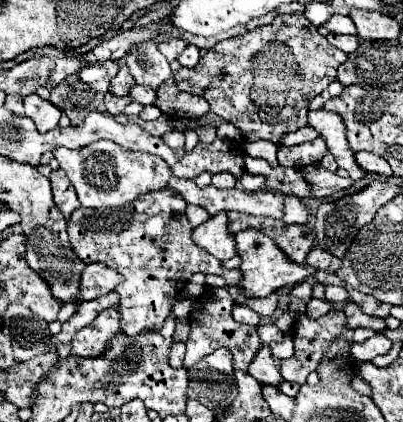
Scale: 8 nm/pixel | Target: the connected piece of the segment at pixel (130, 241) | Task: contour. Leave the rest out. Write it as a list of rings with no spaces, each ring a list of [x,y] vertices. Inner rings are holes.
[[[161,189],[159,193],[147,193],[147,197],[139,197],[139,201],[135,201],[135,205],[129,205],[127,209],[99,209],[99,211],[95,209],[93,211],[93,209],[79,207],[71,217],[69,237],[71,237],[71,249],[75,251],[75,255],[83,263],[101,261],[113,267],[115,271],[119,271],[127,279],[127,287],[121,287],[115,291],[121,295],[121,303],[117,305],[117,311],[121,313],[121,327],[131,337],[141,335],[145,331],[161,329],[159,325],[163,325],[163,321],[171,313],[173,299],[183,291],[183,287],[187,285],[187,279],[193,273],[201,271],[201,273],[223,275],[227,279],[227,285],[239,285],[239,281],[243,279],[243,273],[239,273],[241,269],[227,271],[223,267],[223,261],[219,261],[209,251],[193,243],[191,239],[193,227],[185,215],[185,209],[187,209],[187,201],[183,201],[179,193]]]

